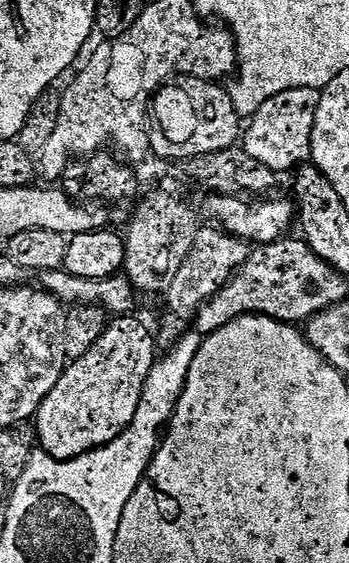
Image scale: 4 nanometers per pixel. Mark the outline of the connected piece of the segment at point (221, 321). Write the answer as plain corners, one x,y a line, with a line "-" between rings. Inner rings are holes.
278,241
250,250
245,264
238,267
229,280
197,310
195,331
197,327
198,336
214,335
218,327
240,319
242,315
260,313
266,319
285,321
290,318
288,315
303,314
304,316
310,310
308,309
309,291
316,289
317,279
313,275
304,275
301,271
295,272
289,279
287,244
288,242

